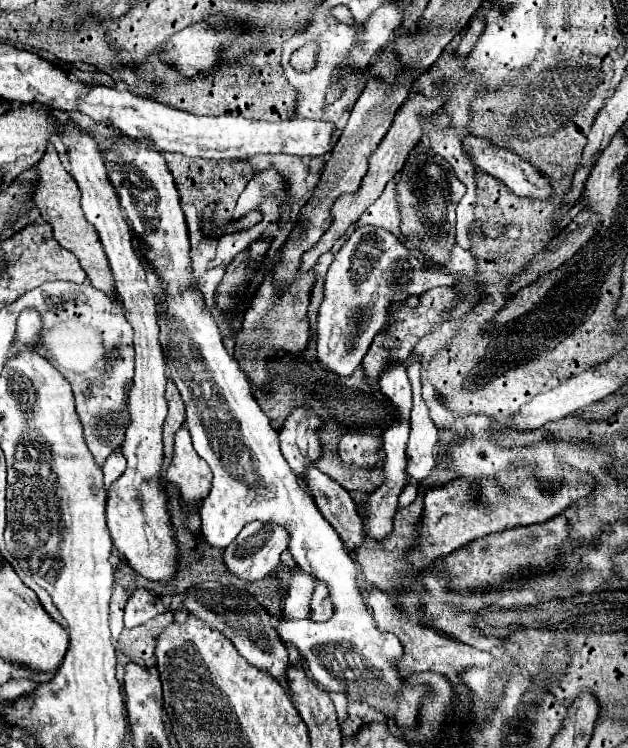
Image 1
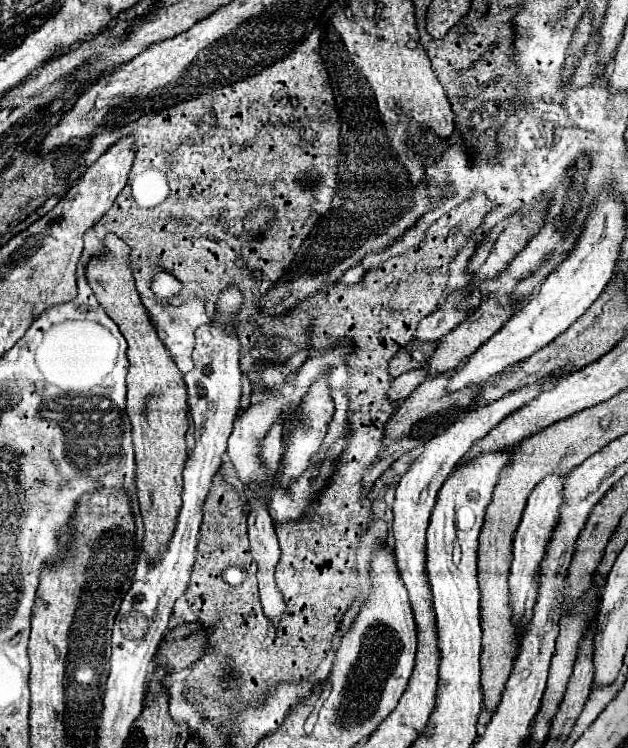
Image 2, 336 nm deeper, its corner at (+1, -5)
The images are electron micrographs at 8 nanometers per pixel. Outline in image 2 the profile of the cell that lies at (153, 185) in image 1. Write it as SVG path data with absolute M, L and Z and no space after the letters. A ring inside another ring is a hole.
M155 269L153 277L151 277L151 291L155 291L155 295L163 297L175 297L179 295L183 289L183 283L179 279L175 279L175 275L171 275L167 269Z

